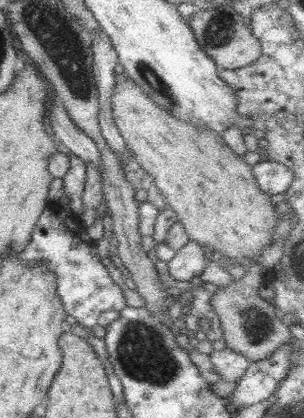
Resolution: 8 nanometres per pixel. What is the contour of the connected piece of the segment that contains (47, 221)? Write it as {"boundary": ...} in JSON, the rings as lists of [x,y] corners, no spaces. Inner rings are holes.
{"boundary":[[[50,203],[39,216],[30,242],[16,260],[23,264],[43,262],[56,277],[57,295],[65,308],[66,315],[75,318],[83,327],[95,327],[98,317],[106,311],[125,309],[125,295],[121,287],[113,282],[105,265],[97,254],[96,241],[91,238],[77,214],[66,212],[57,203]]]}

